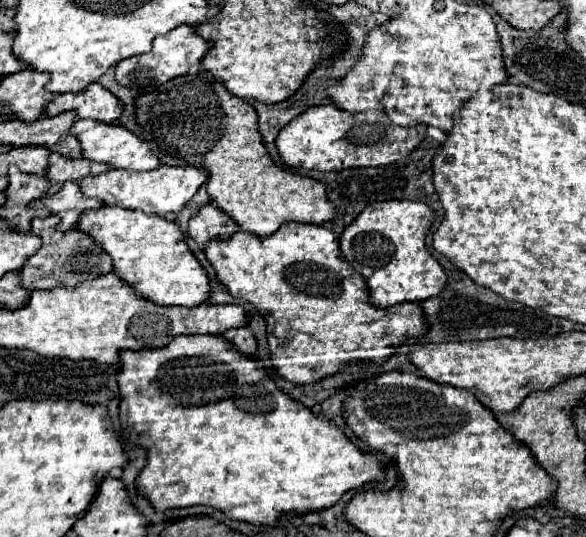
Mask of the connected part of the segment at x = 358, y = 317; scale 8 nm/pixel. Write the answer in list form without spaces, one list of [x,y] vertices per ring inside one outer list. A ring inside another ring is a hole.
[[[288,223],[270,237],[238,231],[228,241],[210,241],[206,257],[216,269],[218,281],[228,287],[232,297],[250,301],[260,313],[264,313],[274,369],[280,377],[296,385],[322,381],[324,377],[338,373],[344,363],[382,363],[394,355],[394,349],[406,343],[406,339],[420,337],[428,329],[420,303],[402,303],[388,309],[374,307],[368,301],[364,277],[342,259],[338,235],[324,225]]]

